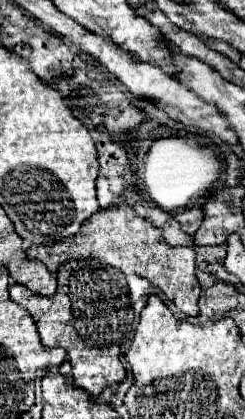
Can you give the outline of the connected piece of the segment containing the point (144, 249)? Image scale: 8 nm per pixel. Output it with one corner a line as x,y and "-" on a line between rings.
125,202
111,206
107,210
99,210
85,226
81,226
81,234
69,238
69,242
47,242
47,244
30,244
26,249
27,257
41,260
49,272
57,272
57,268
73,258
89,258
95,256
101,262
113,266
123,274
137,274
147,278
153,286
157,286
167,300
171,300
183,314
197,316
197,300
201,294
201,286
195,278
195,250
189,246
169,246
161,230
149,224
147,220
133,214
133,208

